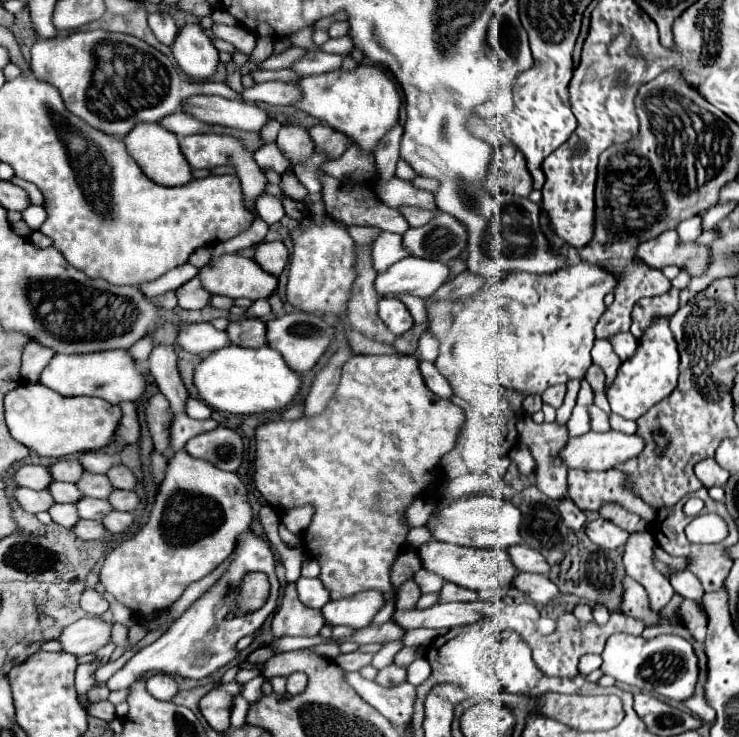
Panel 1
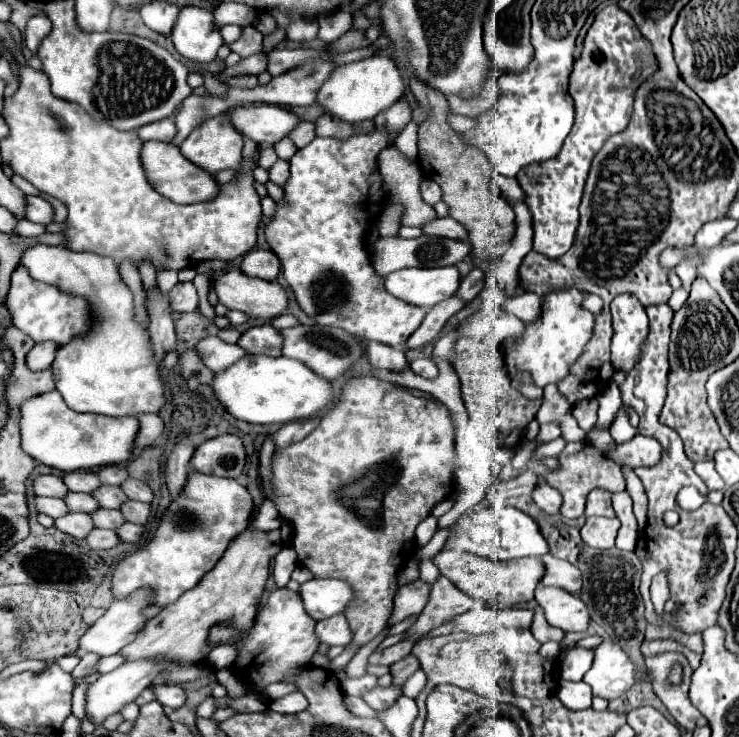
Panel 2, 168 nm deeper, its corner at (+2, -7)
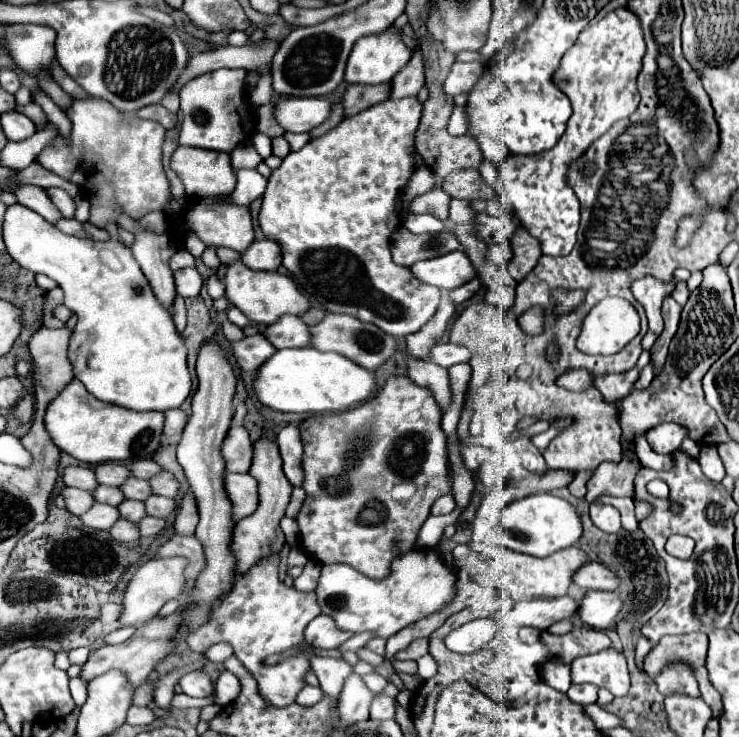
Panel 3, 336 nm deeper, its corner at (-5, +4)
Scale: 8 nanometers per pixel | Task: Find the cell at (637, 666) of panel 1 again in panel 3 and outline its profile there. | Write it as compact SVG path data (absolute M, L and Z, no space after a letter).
M608 647L596 655L572 661L572 683L596 683L614 697L624 697L630 689L630 675L622 651Z

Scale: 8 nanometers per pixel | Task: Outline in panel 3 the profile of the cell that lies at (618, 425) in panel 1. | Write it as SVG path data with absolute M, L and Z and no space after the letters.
M650 361L647 366L641 370L640 375L636 383L634 384L634 389L642 390L648 387L654 378L654 365Z

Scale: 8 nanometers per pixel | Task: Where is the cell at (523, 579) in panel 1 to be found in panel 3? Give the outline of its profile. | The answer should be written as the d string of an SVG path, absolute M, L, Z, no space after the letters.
M588 589L578 597L578 619L594 629L614 629L620 607L622 601L616 593Z

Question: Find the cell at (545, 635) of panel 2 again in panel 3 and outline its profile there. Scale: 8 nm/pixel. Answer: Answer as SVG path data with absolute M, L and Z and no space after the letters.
M580 625L566 635L552 635L548 631L542 631L540 639L548 645L552 659L562 663L572 663L576 657L598 653L600 649L610 647L610 637L604 631L588 629L586 625Z

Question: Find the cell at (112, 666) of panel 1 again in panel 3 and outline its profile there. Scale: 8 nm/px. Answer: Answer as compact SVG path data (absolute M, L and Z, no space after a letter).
M74 677L70 679L70 691L72 691L72 697L76 701L76 705L84 705L86 701L86 681L82 677Z

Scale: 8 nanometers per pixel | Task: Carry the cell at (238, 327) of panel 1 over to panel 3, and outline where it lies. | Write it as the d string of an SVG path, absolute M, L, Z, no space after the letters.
M292 315L280 317L280 321L268 325L262 331L262 335L276 349L284 349L284 347L308 347L310 345L308 327L302 323L300 317L292 317Z

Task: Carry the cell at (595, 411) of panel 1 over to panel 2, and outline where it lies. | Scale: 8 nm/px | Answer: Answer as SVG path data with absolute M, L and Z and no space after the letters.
M591 398L591 400L583 400L579 402L577 406L573 406L573 416L577 418L579 426L589 432L593 428L593 424L597 422L597 400Z

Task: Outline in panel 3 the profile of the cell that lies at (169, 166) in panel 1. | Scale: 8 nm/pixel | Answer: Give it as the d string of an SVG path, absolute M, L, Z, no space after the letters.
M180 145L172 153L170 169L180 177L188 197L230 195L236 187L236 173L228 153L212 153Z

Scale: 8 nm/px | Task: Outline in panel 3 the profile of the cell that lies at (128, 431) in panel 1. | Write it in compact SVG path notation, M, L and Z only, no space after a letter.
M170 409L170 411L166 411L164 415L166 415L164 435L166 435L166 437L172 437L172 435L176 435L176 433L182 433L182 429L184 429L184 425L186 425L186 421L188 421L186 413L182 413L180 409Z

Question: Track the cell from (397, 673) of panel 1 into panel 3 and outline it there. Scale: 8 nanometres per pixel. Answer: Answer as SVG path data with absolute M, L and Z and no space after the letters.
M384 693L376 695L370 707L370 717L372 719L392 719L396 713L396 699L388 697Z

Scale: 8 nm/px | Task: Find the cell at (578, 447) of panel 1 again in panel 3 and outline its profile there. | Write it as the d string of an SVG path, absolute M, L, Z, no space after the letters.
M660 423L652 429L648 429L648 433L644 435L648 445L652 445L652 449L656 453L662 453L662 455L670 455L672 451L676 451L682 441L686 439L688 431L686 427L678 425L678 423Z

